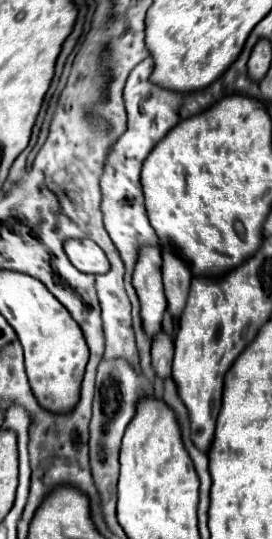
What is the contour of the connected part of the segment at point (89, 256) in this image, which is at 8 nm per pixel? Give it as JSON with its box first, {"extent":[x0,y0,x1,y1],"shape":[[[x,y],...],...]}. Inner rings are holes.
{"extent":[64,239,110,275],"shape":[[[68,239],[64,243],[64,251],[78,271],[98,275],[110,269],[104,251],[92,239]]]}

